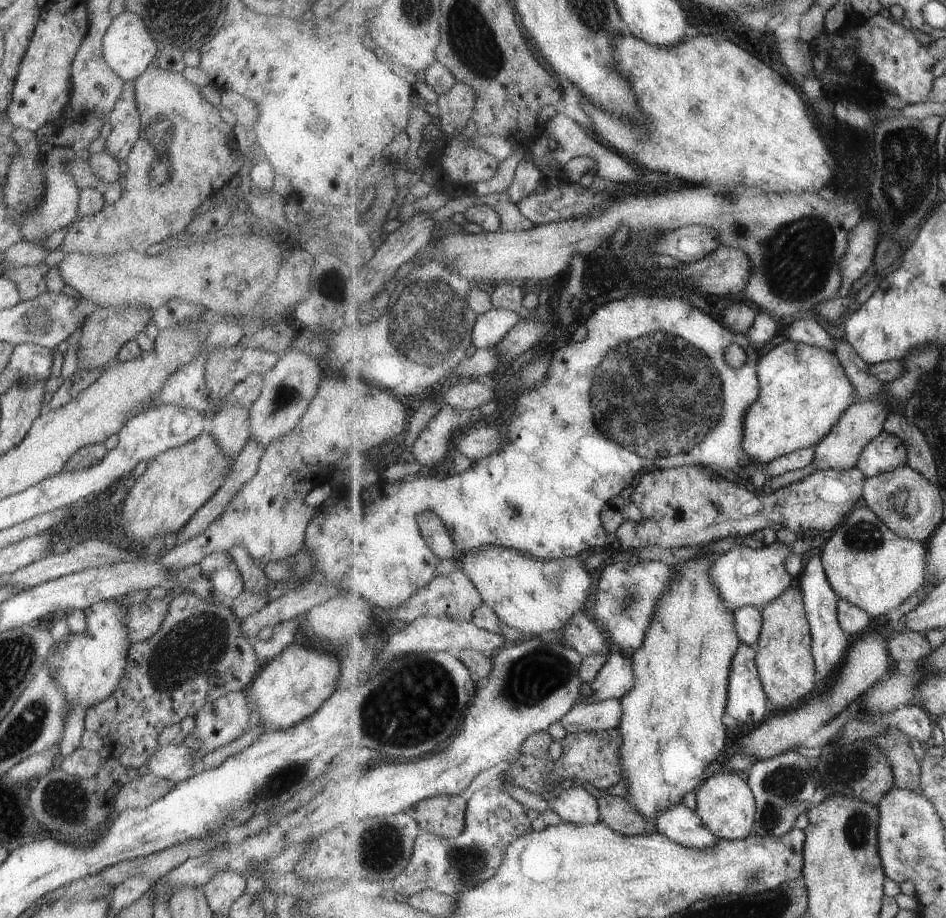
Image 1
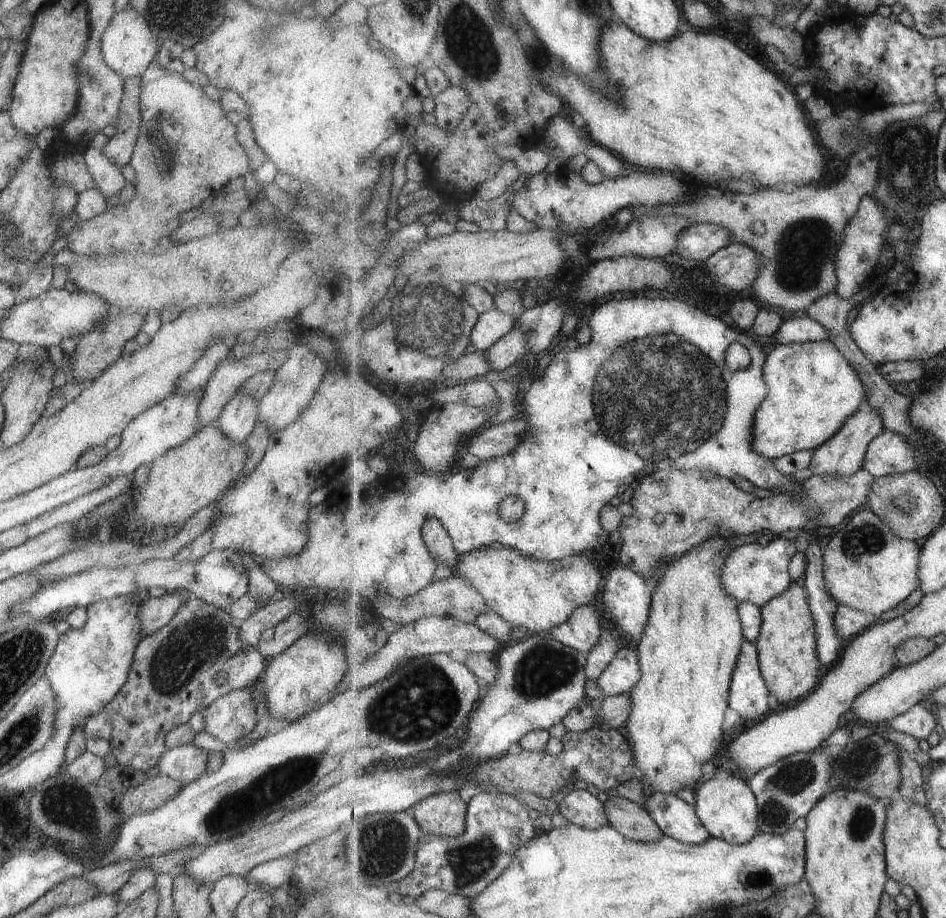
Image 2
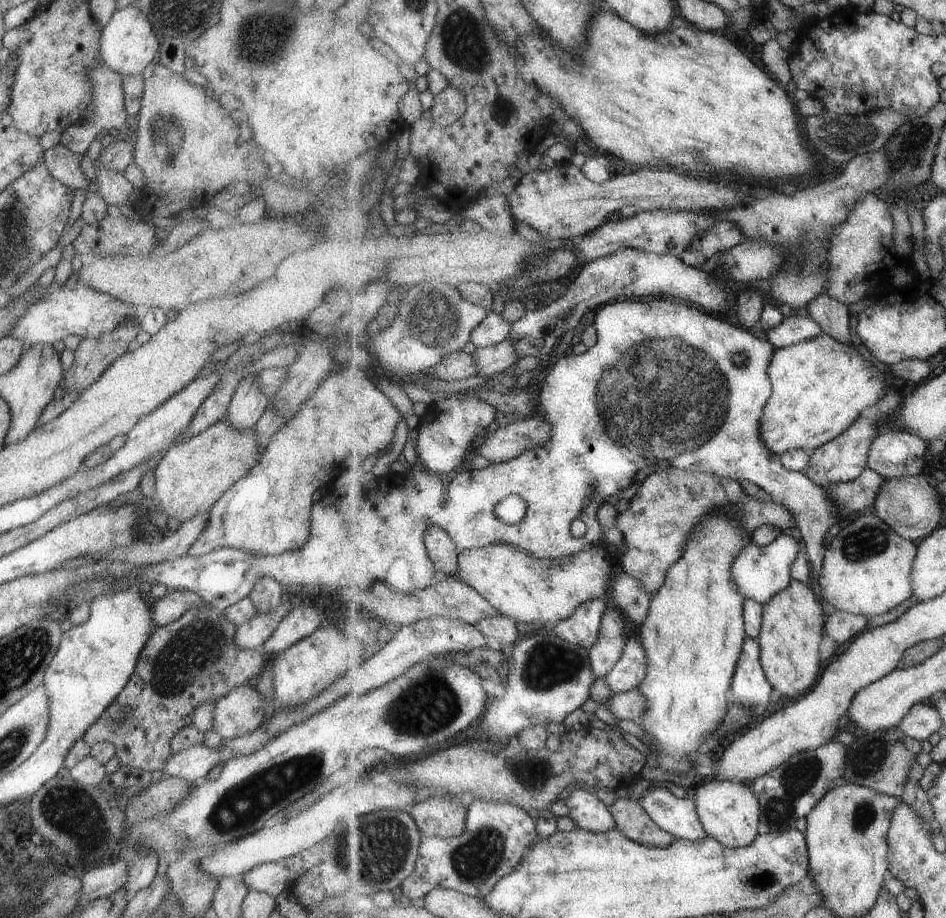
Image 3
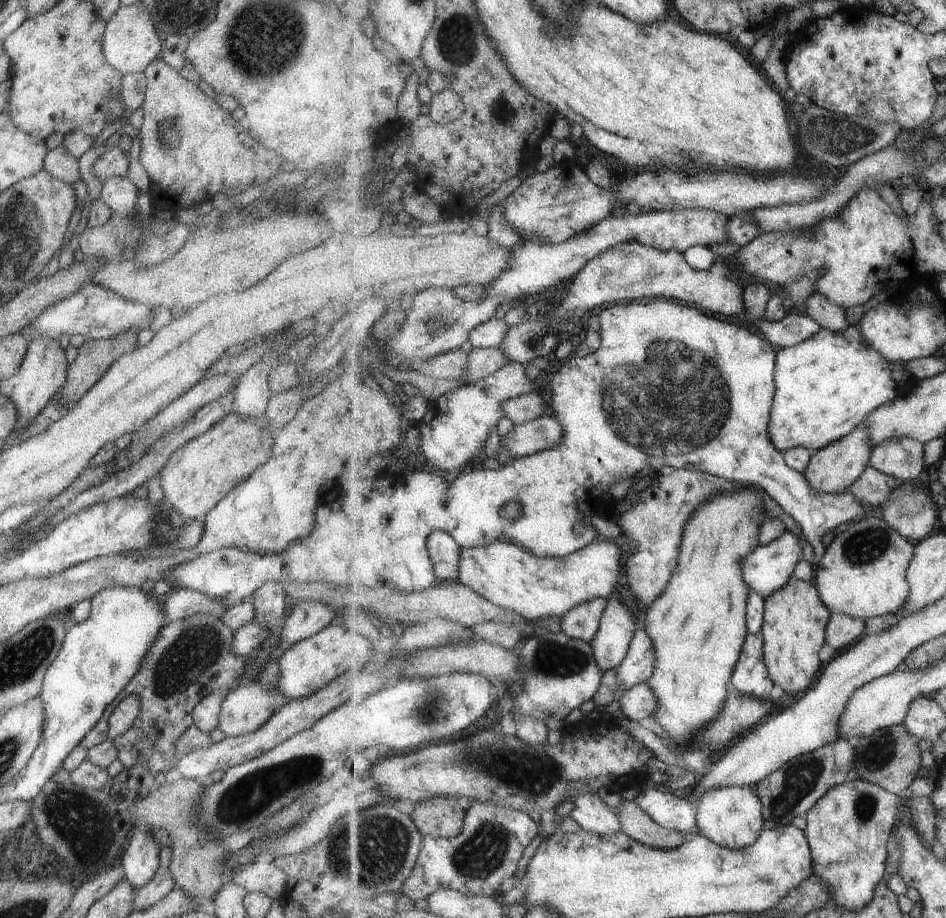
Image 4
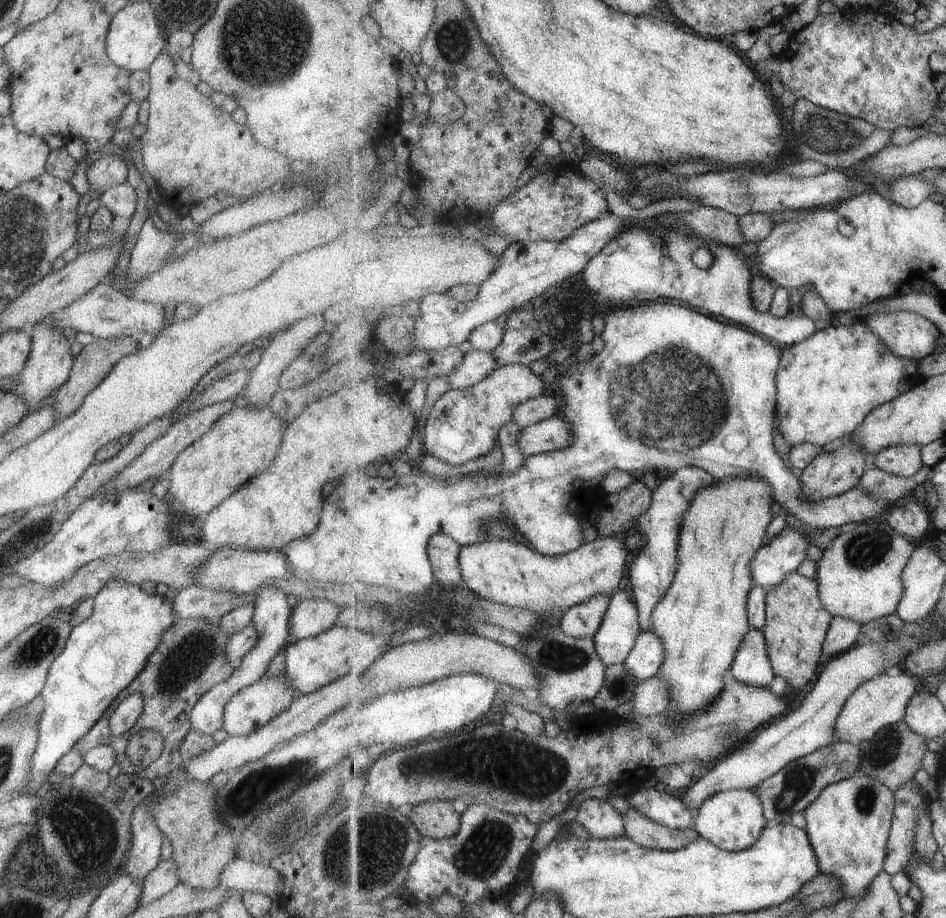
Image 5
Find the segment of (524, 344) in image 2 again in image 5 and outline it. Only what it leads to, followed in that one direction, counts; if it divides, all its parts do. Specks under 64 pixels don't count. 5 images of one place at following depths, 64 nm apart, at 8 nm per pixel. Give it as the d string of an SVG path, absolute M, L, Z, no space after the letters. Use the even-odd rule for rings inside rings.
M472 348L466 354L463 364L459 368L455 368L455 372L451 372L447 376L449 390L467 389L481 382L498 367L495 360L497 358L493 356L493 351L483 352Z

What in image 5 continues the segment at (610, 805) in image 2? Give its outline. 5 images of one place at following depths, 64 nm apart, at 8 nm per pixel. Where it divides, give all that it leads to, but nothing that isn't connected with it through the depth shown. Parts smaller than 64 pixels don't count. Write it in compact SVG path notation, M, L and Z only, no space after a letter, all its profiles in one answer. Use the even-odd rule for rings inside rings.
M631 806L624 814L624 818L626 834L637 844L642 844L650 849L681 850L701 838L693 826L685 828L685 830L669 828Z

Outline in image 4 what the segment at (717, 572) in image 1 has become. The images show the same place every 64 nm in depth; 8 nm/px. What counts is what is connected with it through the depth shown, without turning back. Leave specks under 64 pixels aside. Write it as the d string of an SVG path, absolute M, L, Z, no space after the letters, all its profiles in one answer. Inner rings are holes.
M789 530L769 544L757 546L741 565L751 592L755 590L766 599L785 588L797 562L804 559L802 550L798 536Z

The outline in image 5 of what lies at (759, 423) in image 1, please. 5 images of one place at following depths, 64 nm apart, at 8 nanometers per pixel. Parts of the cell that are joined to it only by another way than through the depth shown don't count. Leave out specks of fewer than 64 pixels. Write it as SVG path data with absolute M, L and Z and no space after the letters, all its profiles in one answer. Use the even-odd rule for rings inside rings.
M863 322L838 325L818 330L813 336L799 344L784 347L780 369L777 371L776 417L779 432L789 446L803 443L828 448L837 439L850 437L865 417L878 406L909 392L926 378L921 374L920 362L901 358L889 350L889 346Z

